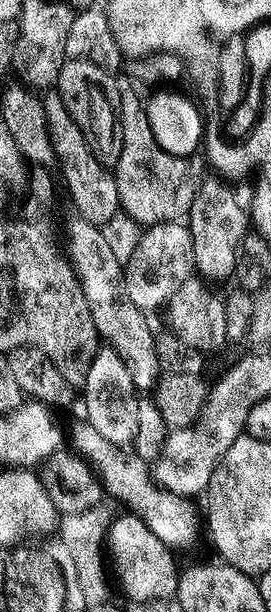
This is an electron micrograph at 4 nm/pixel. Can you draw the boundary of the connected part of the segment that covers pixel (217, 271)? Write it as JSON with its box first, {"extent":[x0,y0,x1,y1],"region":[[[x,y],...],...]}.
{"extent":[186,175,250,277],"region":[[[212,175],[200,184],[198,195],[190,207],[186,218],[194,243],[194,259],[199,276],[229,277],[236,272],[236,260],[240,254],[240,244],[244,234],[249,232],[250,217],[246,205],[236,198],[236,193],[219,176]]]}

